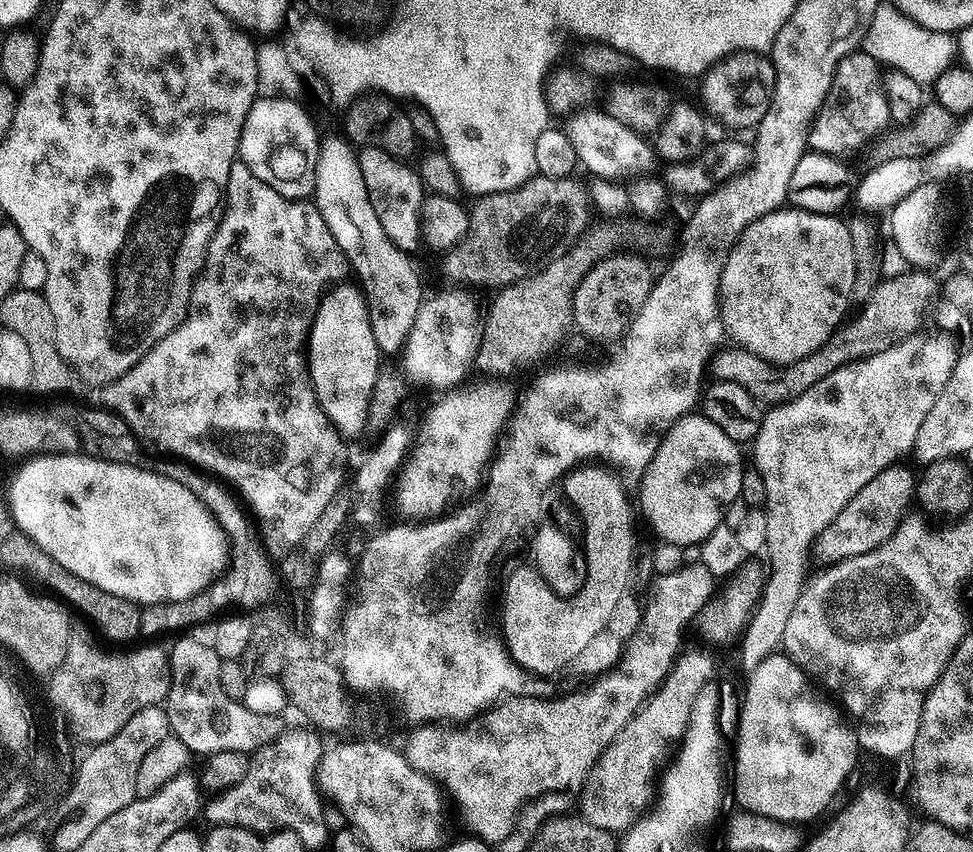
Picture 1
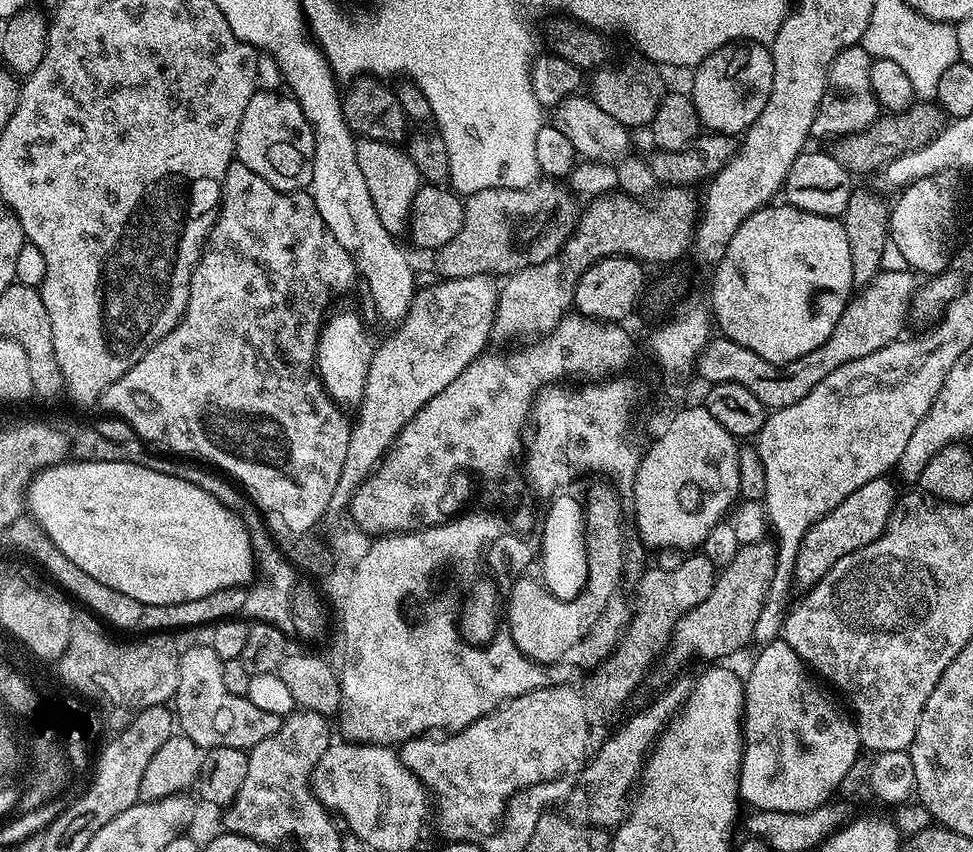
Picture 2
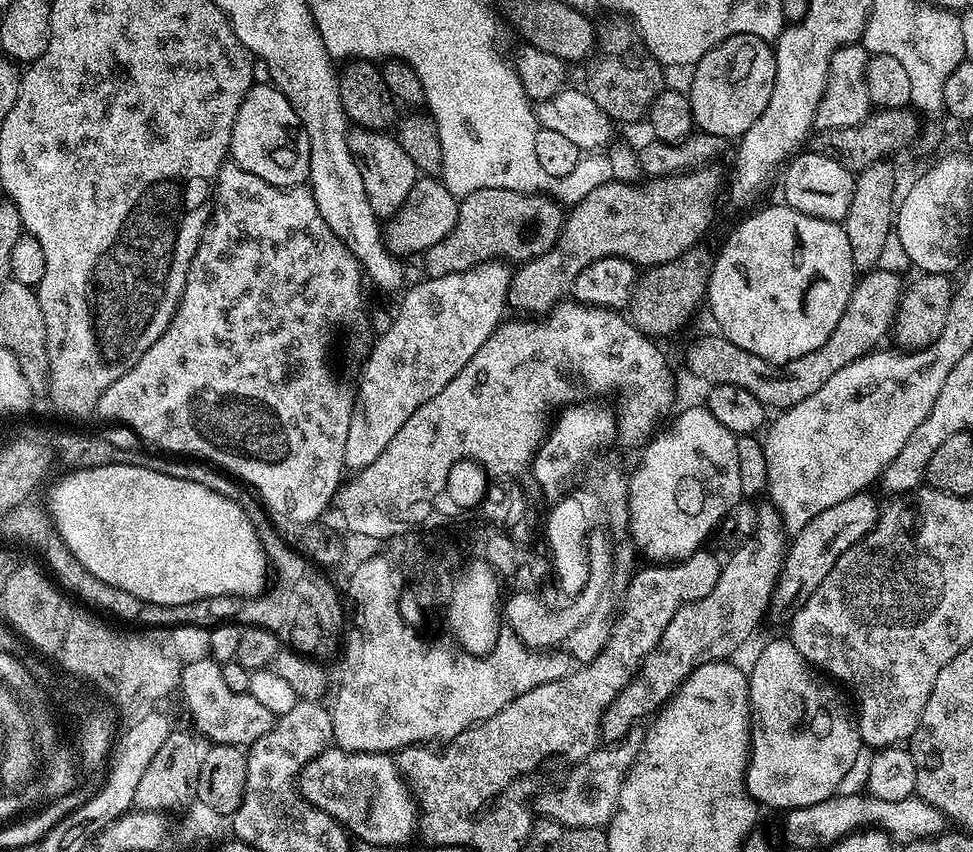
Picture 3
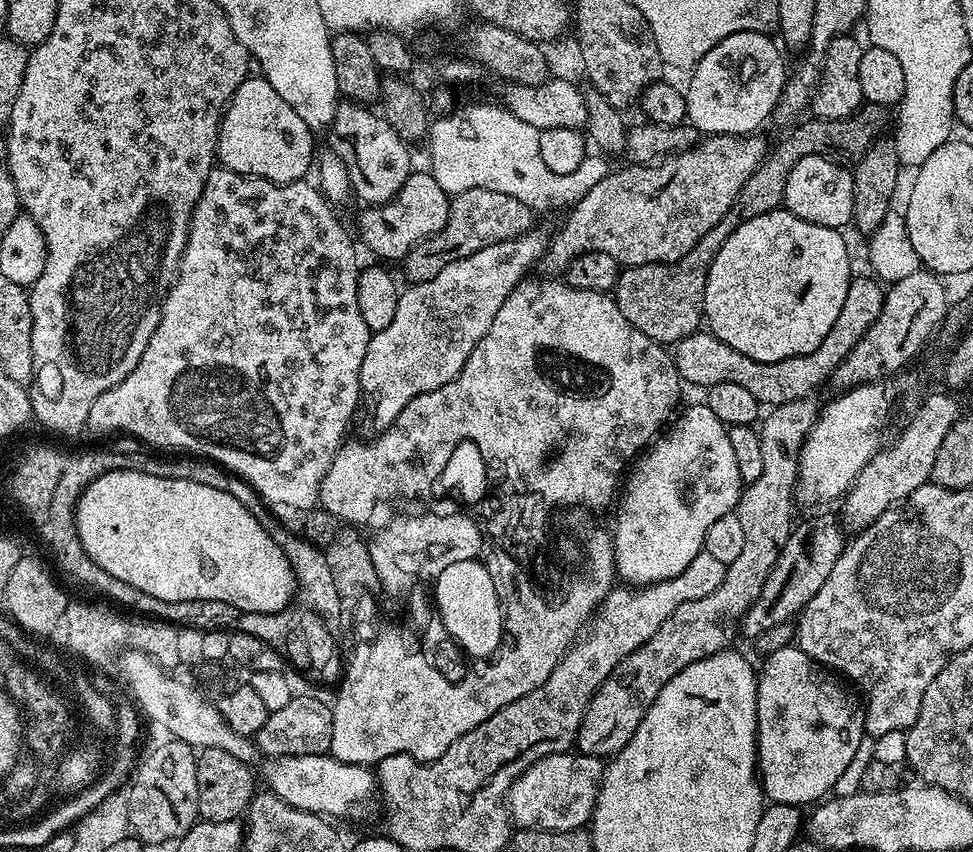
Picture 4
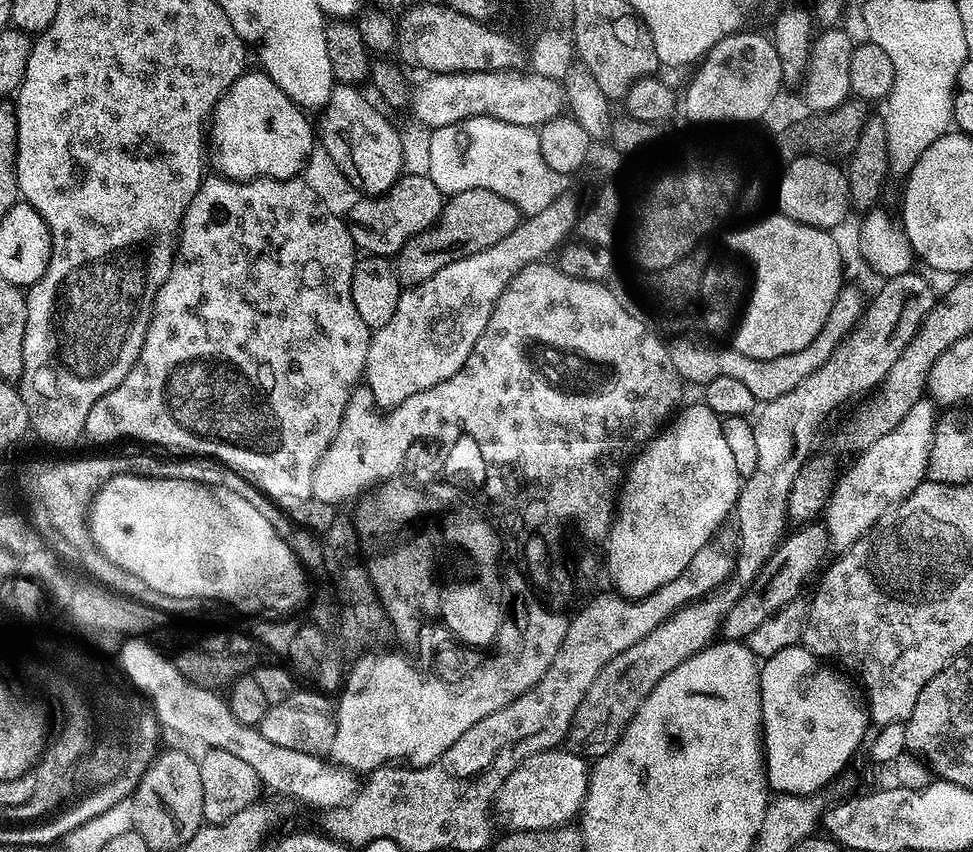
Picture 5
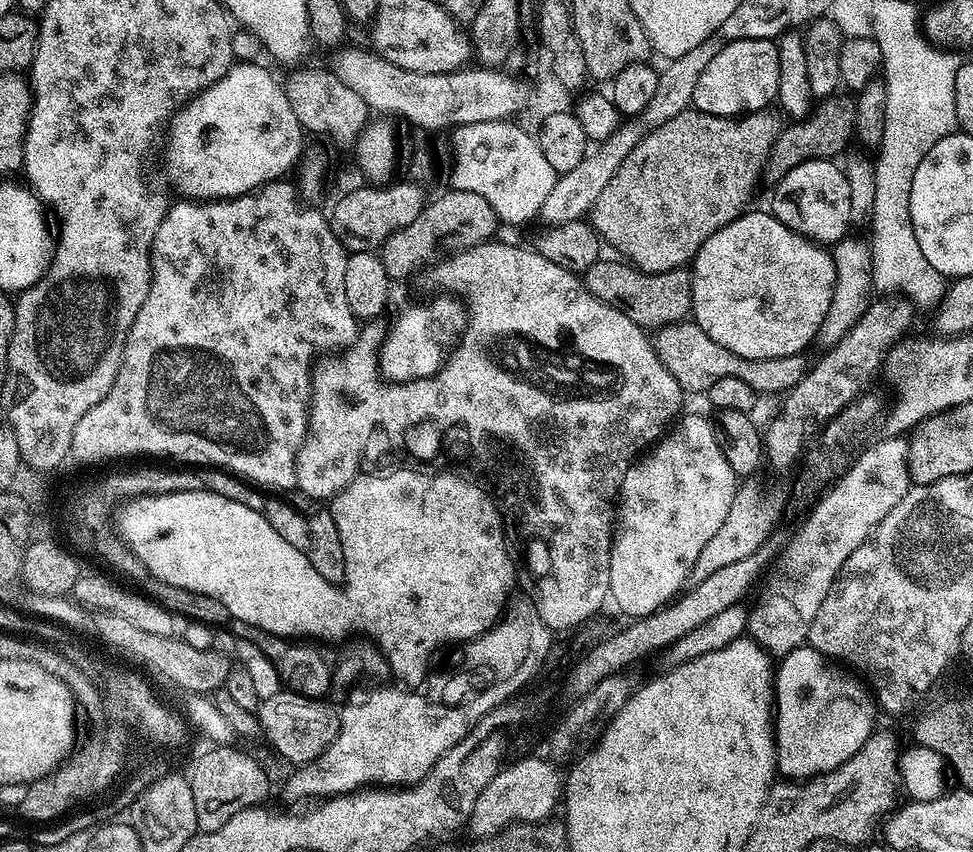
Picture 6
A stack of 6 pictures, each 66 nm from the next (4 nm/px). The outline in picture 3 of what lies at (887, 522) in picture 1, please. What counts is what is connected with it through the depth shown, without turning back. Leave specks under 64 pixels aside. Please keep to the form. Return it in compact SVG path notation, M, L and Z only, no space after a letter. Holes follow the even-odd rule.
M865 490L846 498L846 502L838 502L838 506L830 506L818 514L805 528L791 537L784 553L784 565L772 595L772 605L768 607L767 619L776 624L787 625L795 616L796 611L804 605L822 586L822 578L834 570L834 562L850 550L850 546L859 544L860 540L878 522L882 511L881 505L876 505L871 491Z

